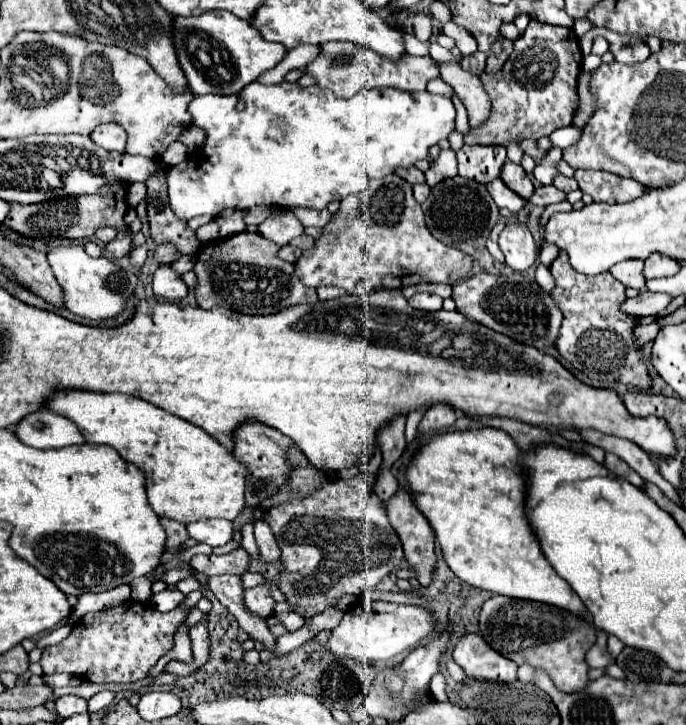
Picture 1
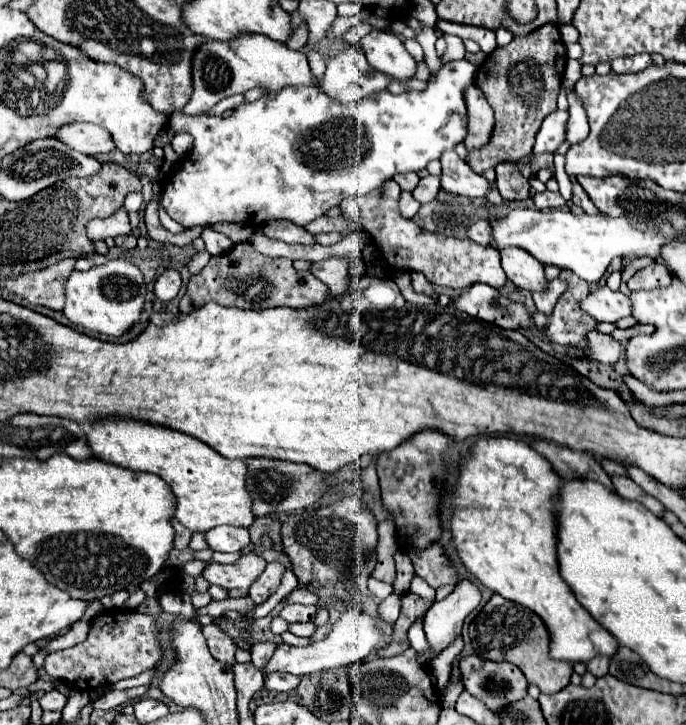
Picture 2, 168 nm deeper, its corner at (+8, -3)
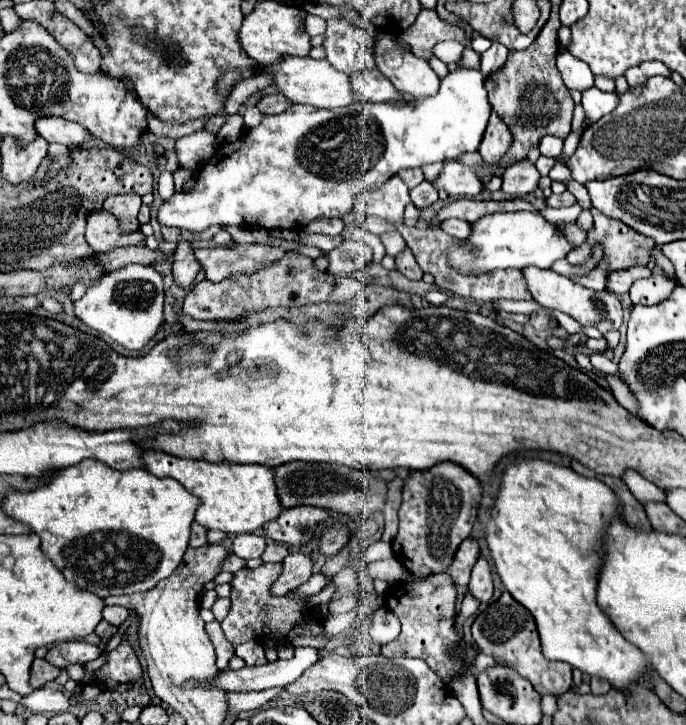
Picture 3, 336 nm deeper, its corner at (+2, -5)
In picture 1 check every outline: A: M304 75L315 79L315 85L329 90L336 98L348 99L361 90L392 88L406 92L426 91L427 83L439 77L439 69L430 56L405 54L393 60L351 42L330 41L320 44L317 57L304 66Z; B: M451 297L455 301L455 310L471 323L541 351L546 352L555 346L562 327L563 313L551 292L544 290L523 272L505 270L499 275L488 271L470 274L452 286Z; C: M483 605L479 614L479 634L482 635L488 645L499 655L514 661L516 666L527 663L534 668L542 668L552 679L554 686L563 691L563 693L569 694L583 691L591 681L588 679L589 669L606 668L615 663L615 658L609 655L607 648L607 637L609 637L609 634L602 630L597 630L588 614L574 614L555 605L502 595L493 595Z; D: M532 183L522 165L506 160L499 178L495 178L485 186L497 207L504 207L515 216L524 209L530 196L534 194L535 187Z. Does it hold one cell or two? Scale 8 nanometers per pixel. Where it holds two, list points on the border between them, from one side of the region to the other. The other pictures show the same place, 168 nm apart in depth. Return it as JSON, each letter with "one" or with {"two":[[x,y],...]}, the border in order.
{"A":"one","B":"one","C":{"two":[[597,630],[595,632],[595,641],[584,658],[590,668]]},"D":{"two":[[499,177],[515,193],[527,200]]}}

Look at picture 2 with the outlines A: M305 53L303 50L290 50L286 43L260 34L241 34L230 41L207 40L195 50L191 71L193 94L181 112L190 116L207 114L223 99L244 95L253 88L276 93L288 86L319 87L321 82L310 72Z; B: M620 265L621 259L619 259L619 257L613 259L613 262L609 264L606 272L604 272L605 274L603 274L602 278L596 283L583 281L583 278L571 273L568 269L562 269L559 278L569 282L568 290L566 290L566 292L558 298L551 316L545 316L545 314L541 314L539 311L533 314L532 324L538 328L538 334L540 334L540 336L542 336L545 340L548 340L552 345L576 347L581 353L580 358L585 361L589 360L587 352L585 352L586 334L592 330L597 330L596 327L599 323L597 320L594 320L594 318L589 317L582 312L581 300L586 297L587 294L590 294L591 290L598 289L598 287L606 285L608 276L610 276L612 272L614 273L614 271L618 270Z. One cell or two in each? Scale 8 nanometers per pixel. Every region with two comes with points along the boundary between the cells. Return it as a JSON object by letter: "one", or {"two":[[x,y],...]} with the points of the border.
{"A":"one","B":"one"}

